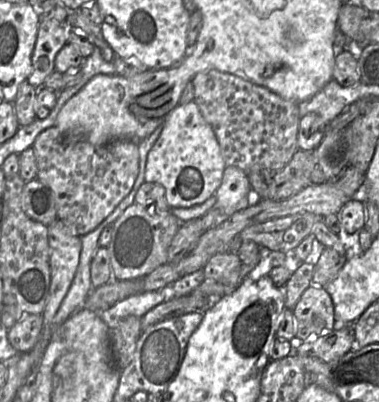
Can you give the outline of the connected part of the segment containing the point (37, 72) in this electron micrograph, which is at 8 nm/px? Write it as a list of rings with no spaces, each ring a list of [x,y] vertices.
[[[40,20],[31,56],[32,72],[27,78],[33,87],[41,88],[46,77],[55,71],[56,55],[69,42],[70,33],[66,21]]]

